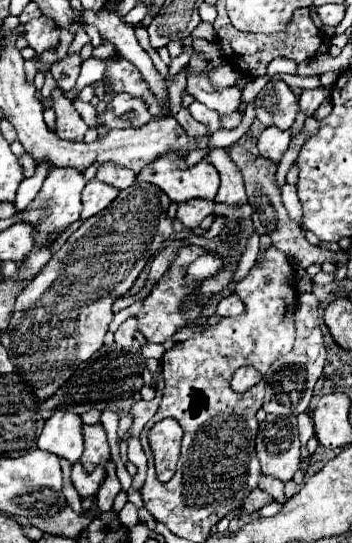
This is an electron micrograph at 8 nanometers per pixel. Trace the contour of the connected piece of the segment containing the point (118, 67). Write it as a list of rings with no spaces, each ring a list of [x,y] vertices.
[[[118,58],[116,62],[112,62],[110,68],[106,70],[104,82],[110,82],[114,92],[128,92],[134,96],[142,96],[142,100],[146,100],[146,104],[150,104],[152,116],[164,116],[166,114],[162,110],[162,106],[154,100],[154,96],[150,96],[150,88],[142,80],[138,68],[134,68],[128,60]]]

